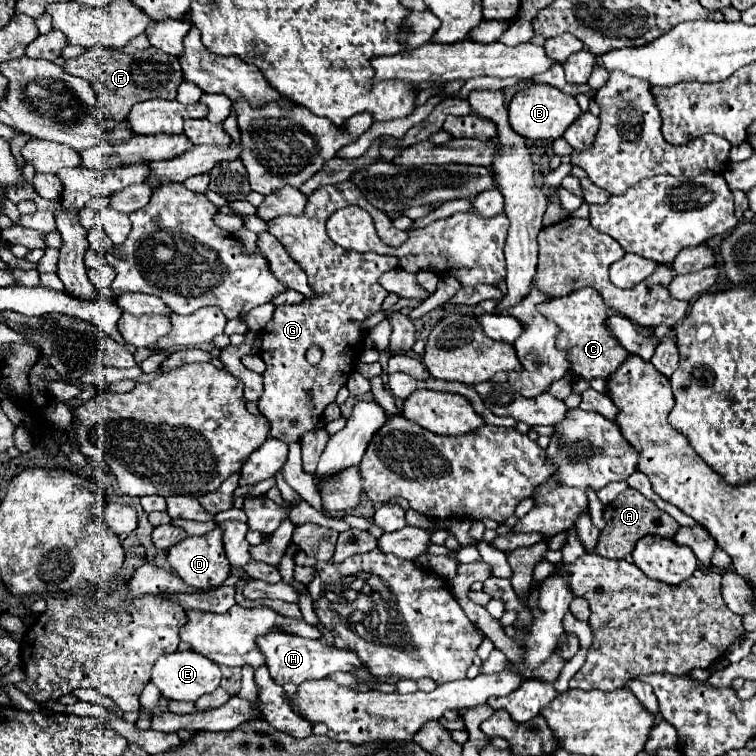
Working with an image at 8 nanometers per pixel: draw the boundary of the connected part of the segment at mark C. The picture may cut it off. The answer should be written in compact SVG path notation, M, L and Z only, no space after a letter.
M583 288L579 292L573 292L571 296L553 298L537 306L537 310L551 322L555 322L561 330L557 336L557 346L567 350L567 360L571 362L573 374L581 380L573 384L573 392L585 392L589 388L589 380L593 378L607 378L613 374L629 356L621 344L617 344L617 338L605 328L605 320L609 316L623 316L621 312L609 308L603 300L603 296L595 288Z

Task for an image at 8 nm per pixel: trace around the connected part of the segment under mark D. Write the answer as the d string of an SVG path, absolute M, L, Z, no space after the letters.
M215 528L215 530L207 532L205 536L187 536L185 540L181 540L179 544L175 544L167 550L169 564L173 566L177 576L183 578L183 582L187 586L193 586L197 590L209 590L209 588L221 586L229 578L231 564L223 552L221 536L223 536L221 528Z

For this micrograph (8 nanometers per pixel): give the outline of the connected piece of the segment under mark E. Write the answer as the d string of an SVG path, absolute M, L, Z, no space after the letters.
M185 650L185 652L173 652L173 654L165 654L161 656L155 666L153 666L153 678L151 682L161 690L161 694L167 698L167 700L183 700L183 702L195 702L197 698L201 698L203 694L211 694L219 682L221 682L221 670L219 666L193 652L193 650Z

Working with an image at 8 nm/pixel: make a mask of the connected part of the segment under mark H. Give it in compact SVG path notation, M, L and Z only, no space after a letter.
M271 632L267 636L261 636L257 640L265 660L267 660L267 668L271 672L271 678L277 684L301 684L307 680L319 680L319 678L327 678L335 672L355 672L355 670L363 670L365 666L361 664L361 660L357 658L355 652L349 650L337 650L337 648L329 648L319 640L307 640L301 636L293 636L293 634L285 634L285 632Z

